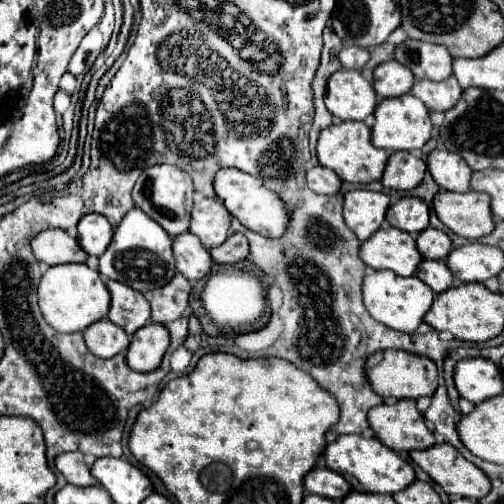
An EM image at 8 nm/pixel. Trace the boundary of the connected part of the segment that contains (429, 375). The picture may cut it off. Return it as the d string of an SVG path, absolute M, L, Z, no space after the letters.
M376 351L368 357L368 379L372 389L384 399L416 399L422 395L432 395L438 387L438 369L432 359L420 357L406 351L390 351L390 357L384 351Z

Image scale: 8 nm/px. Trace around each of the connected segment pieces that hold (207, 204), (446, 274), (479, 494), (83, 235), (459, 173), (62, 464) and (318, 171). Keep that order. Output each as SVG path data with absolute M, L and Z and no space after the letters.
M216 199L194 201L188 231L194 233L206 249L222 245L228 237L228 227L230 227L230 213L220 201Z
M424 259L418 265L418 269L416 269L414 275L418 279L422 279L426 285L430 285L434 293L442 293L442 291L446 291L448 287L454 285L454 277L452 277L452 273L448 271L448 267L442 261Z
M450 443L434 445L422 451L410 451L410 457L448 495L482 499L490 491L490 481L484 471L464 459Z
M98 213L84 215L78 223L78 243L88 255L100 257L110 245L112 235L114 235L112 225L108 223L106 217Z
M434 149L428 153L426 165L436 185L440 185L442 189L458 191L458 193L464 193L470 189L472 169L466 165L466 161L460 155L446 149L444 151Z
M62 453L54 459L56 469L66 477L66 481L70 485L78 485L78 487L90 487L96 483L96 479L90 475L90 469L84 463L84 455L82 453Z
M322 165L308 169L306 183L314 193L320 193L320 195L334 195L334 193L338 193L338 189L342 185L338 175L332 169L326 169Z

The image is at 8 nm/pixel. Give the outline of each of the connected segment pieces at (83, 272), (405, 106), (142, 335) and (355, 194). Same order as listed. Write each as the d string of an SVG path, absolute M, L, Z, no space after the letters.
M68 263L48 267L38 283L38 305L50 327L60 333L84 331L94 321L108 315L110 295L98 271L84 263Z
M406 93L402 97L394 97L394 99L382 99L376 105L374 117L376 117L376 123L372 127L372 143L378 149L412 151L412 149L422 149L422 145L430 139L432 123L430 123L428 109L424 107L424 103L420 99L416 99L410 93Z
M146 323L132 335L132 341L126 353L126 363L138 373L154 371L160 365L168 349L168 343L170 343L170 337L164 325Z
M368 189L348 191L344 193L344 221L360 241L366 241L380 229L388 205L390 197L386 193Z

